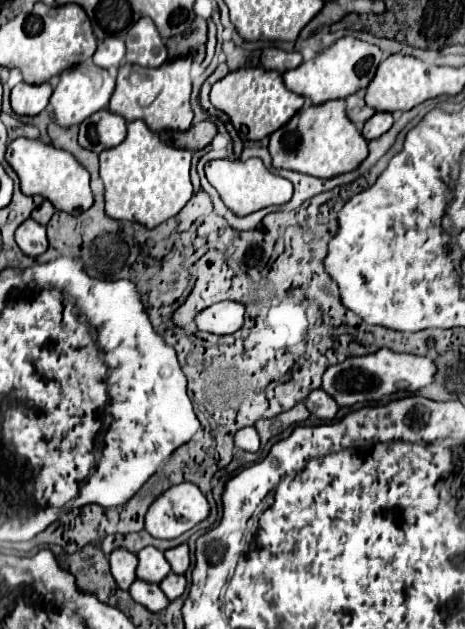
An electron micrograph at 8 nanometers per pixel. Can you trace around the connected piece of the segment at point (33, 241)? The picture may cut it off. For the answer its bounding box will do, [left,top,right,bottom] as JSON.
[15,218,47,256]

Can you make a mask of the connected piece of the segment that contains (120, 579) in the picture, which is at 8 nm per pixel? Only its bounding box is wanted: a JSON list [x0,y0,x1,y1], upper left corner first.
[109,548,135,590]

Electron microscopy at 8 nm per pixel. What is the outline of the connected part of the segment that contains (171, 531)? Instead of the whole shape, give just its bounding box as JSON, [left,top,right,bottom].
[145,482,209,538]

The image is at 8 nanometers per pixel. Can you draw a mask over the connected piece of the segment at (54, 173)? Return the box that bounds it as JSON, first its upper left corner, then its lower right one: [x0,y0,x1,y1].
[5,138,93,214]

